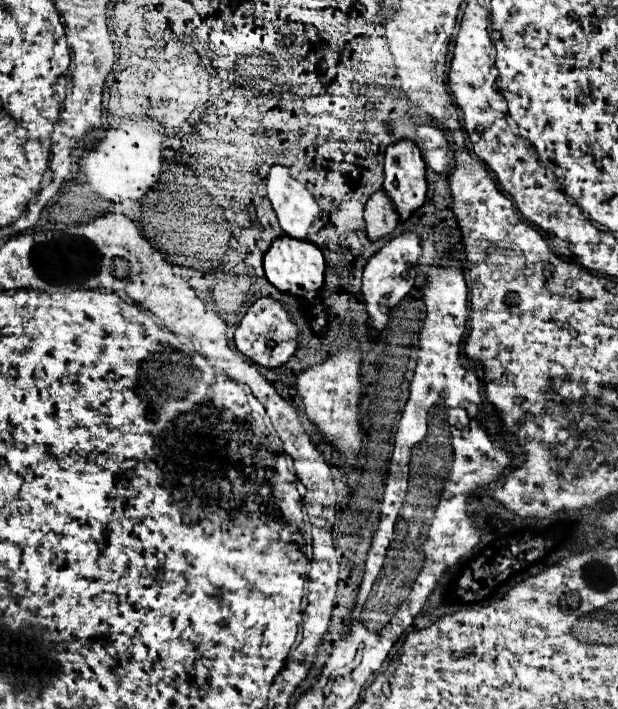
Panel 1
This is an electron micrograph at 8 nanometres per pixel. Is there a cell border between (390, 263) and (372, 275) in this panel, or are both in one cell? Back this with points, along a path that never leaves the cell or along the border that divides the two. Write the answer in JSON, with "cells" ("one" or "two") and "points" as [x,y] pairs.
{"cells":"one","points":[[380,266]]}

